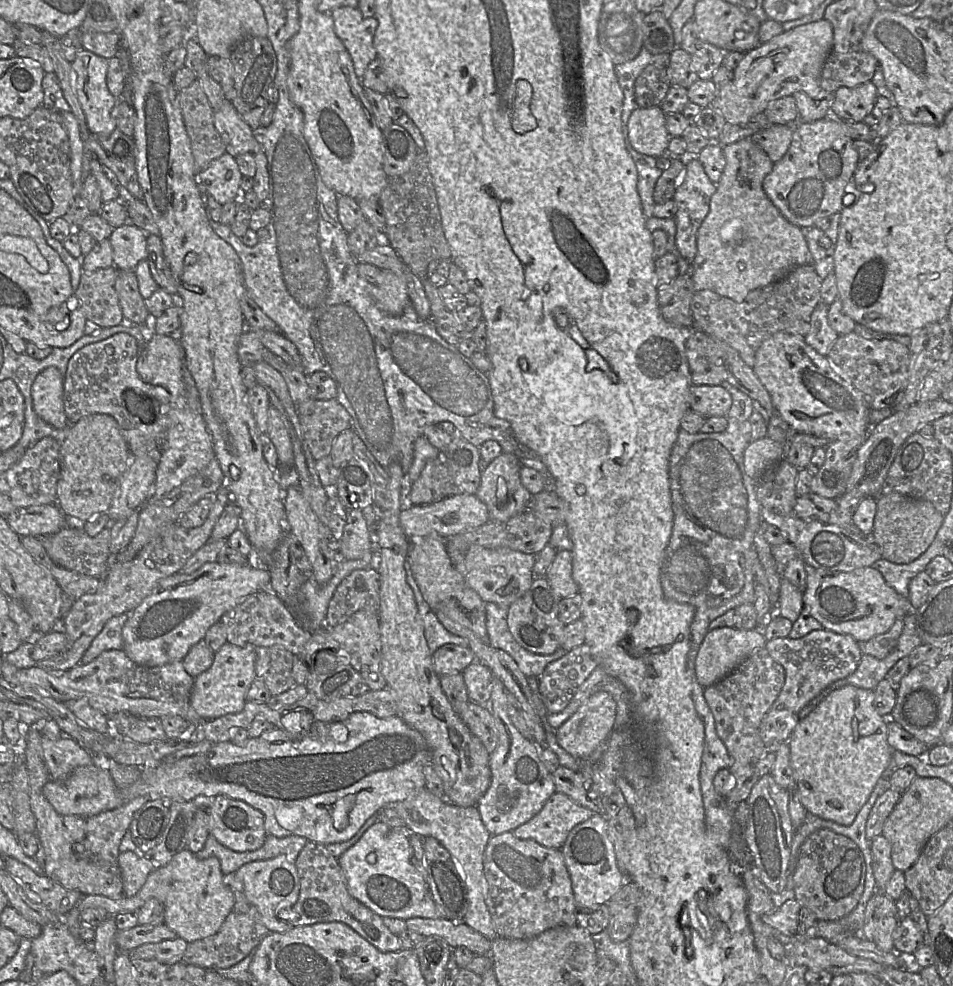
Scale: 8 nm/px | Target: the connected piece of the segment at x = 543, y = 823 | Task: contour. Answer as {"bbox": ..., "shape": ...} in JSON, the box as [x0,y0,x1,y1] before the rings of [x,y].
{"bbox":[512,792,592,849],"shape":[[[555,792],[531,820],[512,833],[519,839],[530,839],[547,848],[561,849],[570,831],[592,814],[569,796]]]}

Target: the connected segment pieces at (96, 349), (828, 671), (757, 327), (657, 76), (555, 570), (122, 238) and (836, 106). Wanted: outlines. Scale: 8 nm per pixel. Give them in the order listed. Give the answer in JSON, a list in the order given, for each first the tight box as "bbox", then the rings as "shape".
[{"bbox":[64,333,171,444],"shape":[[[117,333],[96,343],[84,346],[69,360],[64,377],[64,409],[68,423],[76,424],[94,414],[113,417],[129,444],[158,442],[165,439],[171,426],[167,393],[142,381],[136,370],[138,345],[127,333]]]},{"bbox":[759,629,862,748],"shape":[[[825,629],[811,631],[799,639],[784,637],[767,640],[765,648],[785,672],[781,691],[763,717],[759,728],[759,735],[768,748],[780,742],[787,742],[799,721],[801,709],[831,684],[853,674],[862,653],[858,642],[851,636]]]},{"bbox":[691,265,821,368],"shape":[[[803,265],[777,282],[749,292],[741,303],[708,289],[697,291],[691,301],[694,328],[727,343],[752,368],[756,351],[773,334],[784,332],[804,337],[808,333],[811,314],[821,301],[821,283],[814,266]]]},{"bbox":[634,65,670,108],"shape":[[[648,65],[634,84],[634,98],[638,108],[660,106],[670,86],[667,68]]]},{"bbox":[545,550,578,598],"shape":[[[558,550],[556,552],[545,578],[560,598],[570,597],[578,593],[578,586],[572,577],[571,551]]]},{"bbox":[109,222,147,271],"shape":[[[130,222],[115,228],[109,237],[113,266],[120,271],[133,271],[140,261],[147,259],[146,238],[147,234]]]},{"bbox":[830,81,878,122],"shape":[[[870,81],[854,88],[838,88],[834,92],[830,116],[844,121],[863,122],[873,109],[878,95],[876,87]]]}]

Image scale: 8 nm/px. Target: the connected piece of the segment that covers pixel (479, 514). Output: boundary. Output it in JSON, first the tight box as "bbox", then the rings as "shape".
{"bbox":[400,494,490,540],"shape":[[[456,494],[432,504],[403,507],[400,525],[410,540],[418,540],[429,535],[448,538],[453,535],[478,528],[490,518],[486,505],[474,494]]]}

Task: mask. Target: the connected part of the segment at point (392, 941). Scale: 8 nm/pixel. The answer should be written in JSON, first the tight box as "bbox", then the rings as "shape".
{"bbox":[279,841,403,952],"shape":[[[308,841],[294,863],[300,880],[299,896],[291,908],[280,910],[279,918],[292,927],[338,921],[350,926],[381,952],[397,952],[403,949],[399,936],[386,927],[383,917],[350,895],[338,859],[325,845]]]}

